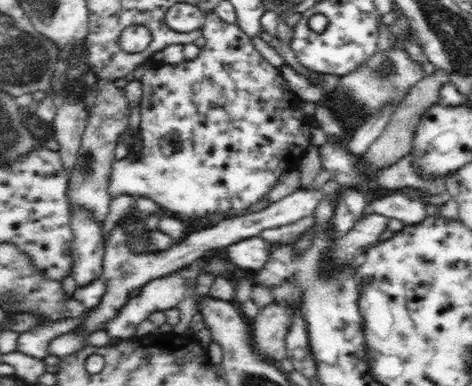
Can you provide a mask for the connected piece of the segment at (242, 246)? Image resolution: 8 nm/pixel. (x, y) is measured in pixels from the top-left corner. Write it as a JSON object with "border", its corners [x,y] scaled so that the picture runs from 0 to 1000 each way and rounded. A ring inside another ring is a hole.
{"border":[[[549,611],[519,617],[479,640],[481,674],[502,697],[544,702],[568,674],[572,630]]]}

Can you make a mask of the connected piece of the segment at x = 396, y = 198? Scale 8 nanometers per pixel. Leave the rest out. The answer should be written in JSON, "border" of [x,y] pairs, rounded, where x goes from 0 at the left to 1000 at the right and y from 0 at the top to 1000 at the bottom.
{"border":[[[839,492],[839,500],[788,518],[773,541],[773,557],[805,554],[818,567],[852,573],[858,583],[881,583],[903,570],[900,536],[890,518]]]}

